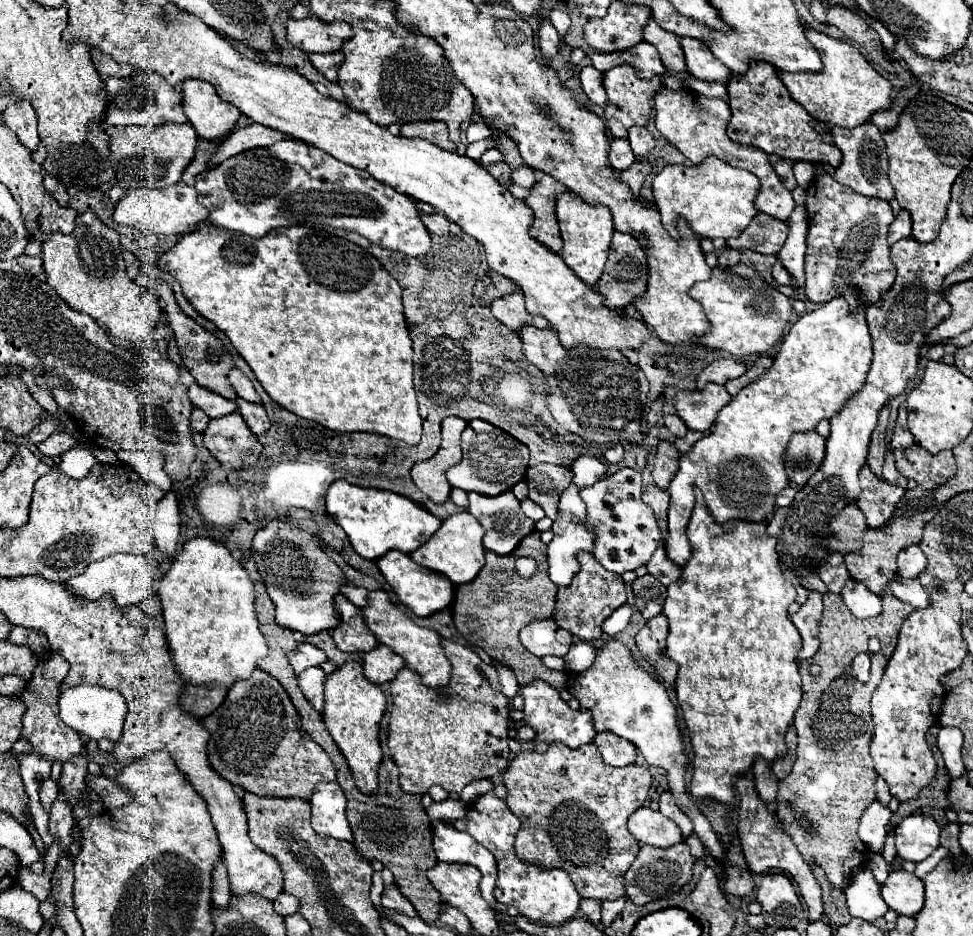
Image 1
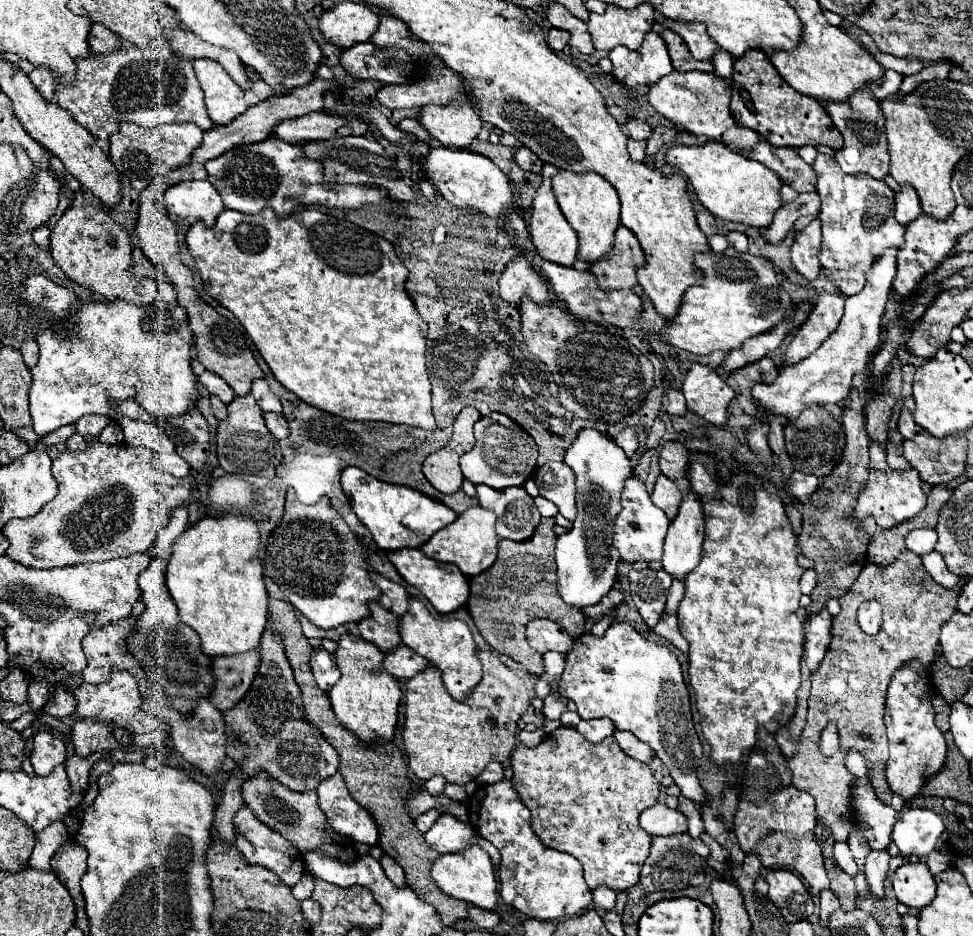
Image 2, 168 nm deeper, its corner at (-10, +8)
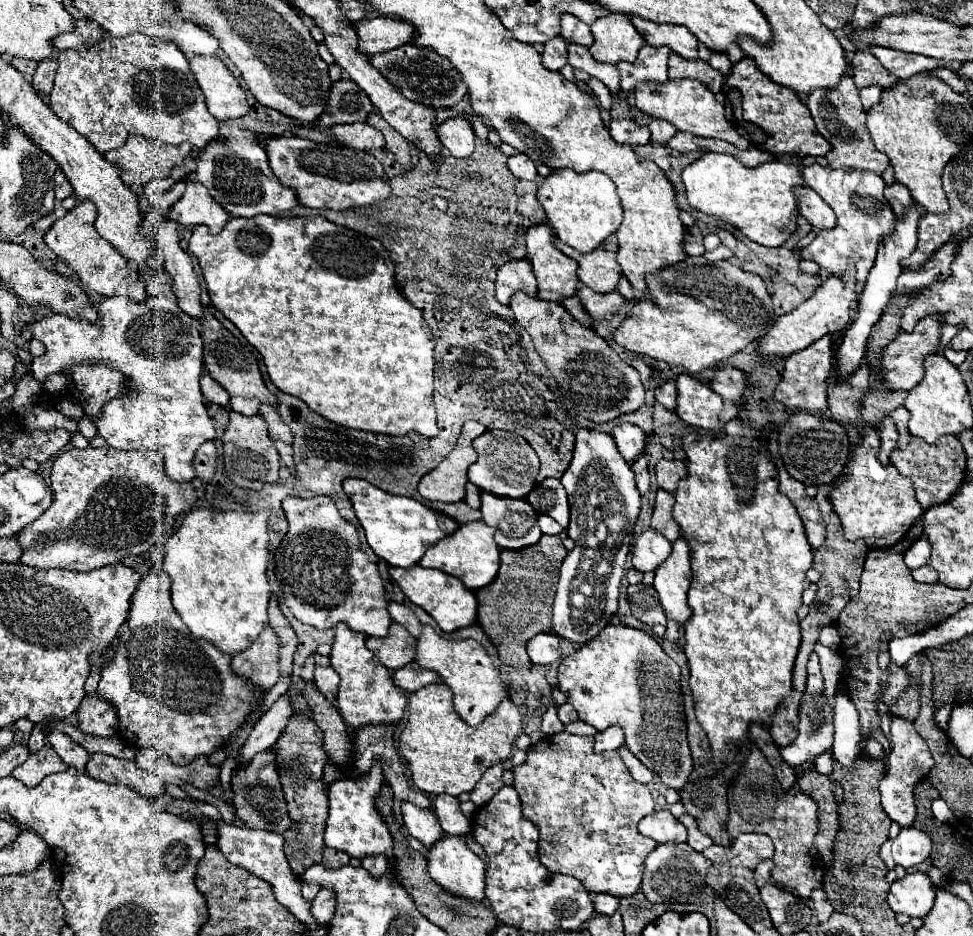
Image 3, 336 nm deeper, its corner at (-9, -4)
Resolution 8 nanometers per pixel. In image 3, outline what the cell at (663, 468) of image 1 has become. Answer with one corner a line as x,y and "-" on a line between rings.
662,459
662,461
656,463
654,469
656,469
658,487
662,487
668,493
674,493
676,491
676,483
682,477
686,477
686,473
688,473
686,463
678,461
678,459

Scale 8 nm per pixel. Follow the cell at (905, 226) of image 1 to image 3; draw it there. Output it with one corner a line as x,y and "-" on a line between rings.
894,183
894,185
886,187
884,195
886,195
896,219
902,219
906,215
906,209
910,209
910,205
914,205
914,199
912,199
910,191
900,183

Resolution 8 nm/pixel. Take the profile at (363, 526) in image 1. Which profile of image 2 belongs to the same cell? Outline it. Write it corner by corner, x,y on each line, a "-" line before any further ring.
347,467
341,473
341,485
343,491
357,513
359,521
371,531
375,543
383,551
395,551
395,549
415,549
421,547
433,533
439,529
451,525
457,519
457,513
449,509
447,505
403,485
391,485
383,483
369,473
365,473
359,467

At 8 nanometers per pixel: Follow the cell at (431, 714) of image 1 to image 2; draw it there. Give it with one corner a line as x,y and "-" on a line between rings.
479,651
479,659
483,663
483,679
465,703
455,701
447,693
442,681
442,672
436,667
427,667
423,673
419,673
407,681
403,743
405,743
409,767
415,777
427,781
433,775
443,775
449,783
467,785
485,769
487,763
491,763
491,761
503,763
511,757
511,753
517,745
517,721
531,705
529,691
527,691
523,679
499,661
497,651

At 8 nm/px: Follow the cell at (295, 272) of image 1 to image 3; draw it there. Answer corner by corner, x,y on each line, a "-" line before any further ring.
258,215
252,219
242,219
242,217
232,217
226,227
218,235
210,235
206,227
196,227
190,243
188,243
190,253
200,261
202,275
208,287
208,295
212,305
226,317
230,319
240,333
256,347
256,351
262,355
264,365
268,369
268,375
272,383
298,399
302,399
312,411
318,415
350,429
360,429
360,431
374,431
374,433
384,433
384,435
394,435
402,437
410,431
416,431
424,437
436,437
438,427
436,427
436,413
434,413
434,401
432,401
432,389
434,389
434,335
426,321
422,319
422,313
406,301
406,297
398,291
396,287
396,269
390,259
388,249
362,233
356,233
352,229
340,227
336,223
330,223
328,219
320,215
310,215
310,217
270,217
270,215

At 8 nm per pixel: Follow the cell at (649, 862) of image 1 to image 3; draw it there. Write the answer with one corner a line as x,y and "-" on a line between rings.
664,843
658,845
644,861
642,893
652,903
696,903
704,893
704,871
712,865
702,853
690,849
688,843

